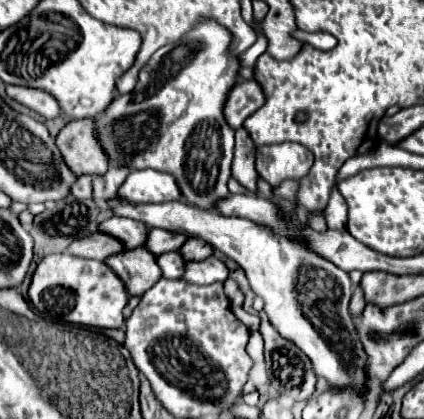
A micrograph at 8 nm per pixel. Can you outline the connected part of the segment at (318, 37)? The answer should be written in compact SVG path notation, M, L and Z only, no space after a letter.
M327 32L310 34L307 43L312 44L312 46L314 46L314 48L318 48L318 50L332 50L332 48L336 46L336 40L334 40L334 36Z

